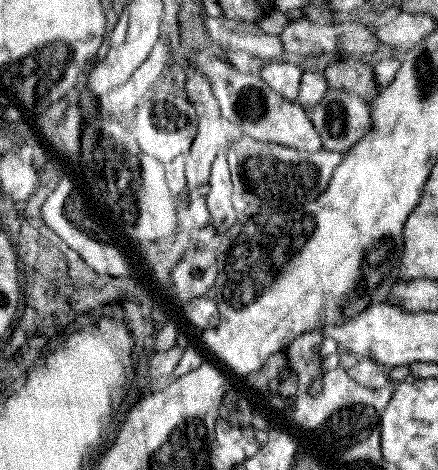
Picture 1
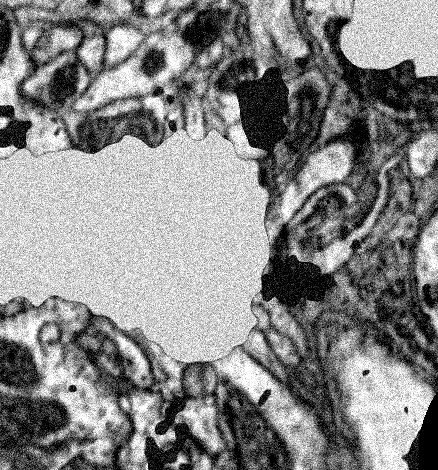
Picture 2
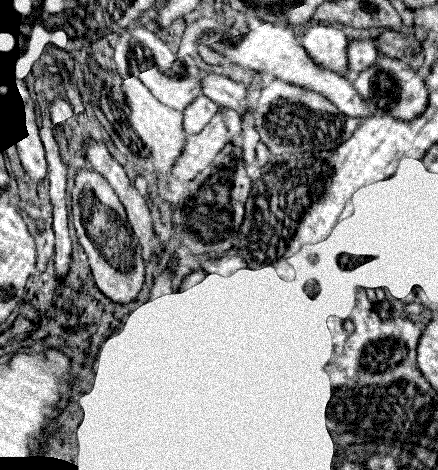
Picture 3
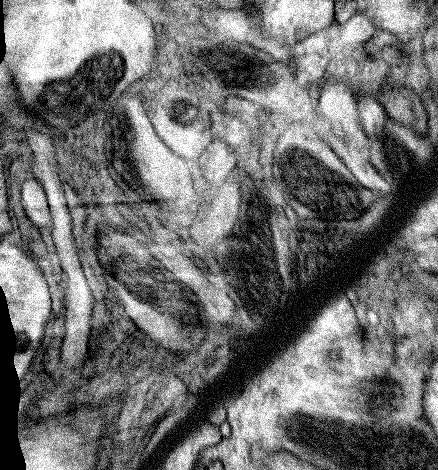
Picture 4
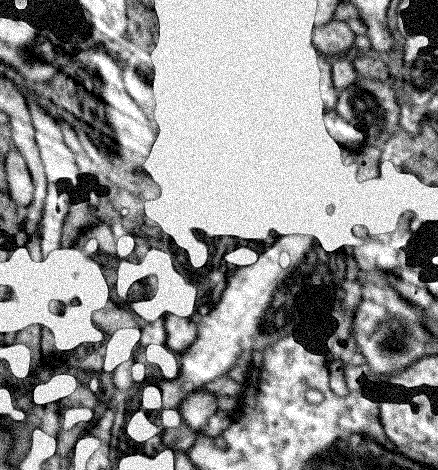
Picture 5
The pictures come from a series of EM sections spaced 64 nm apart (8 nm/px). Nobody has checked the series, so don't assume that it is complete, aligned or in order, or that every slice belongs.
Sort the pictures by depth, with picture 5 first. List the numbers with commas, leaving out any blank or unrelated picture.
5, 4, 3, 2, 1

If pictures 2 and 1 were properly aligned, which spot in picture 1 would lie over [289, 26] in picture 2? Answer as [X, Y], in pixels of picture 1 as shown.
[120, 56]

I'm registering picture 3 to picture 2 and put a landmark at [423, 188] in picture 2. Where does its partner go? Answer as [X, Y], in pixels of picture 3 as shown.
[32, 190]

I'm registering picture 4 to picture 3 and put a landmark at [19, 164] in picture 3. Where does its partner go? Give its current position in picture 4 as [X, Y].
[20, 210]

